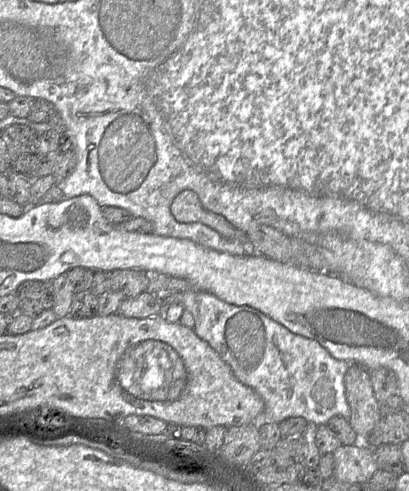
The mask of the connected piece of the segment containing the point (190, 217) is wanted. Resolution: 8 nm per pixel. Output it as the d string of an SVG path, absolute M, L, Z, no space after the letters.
M191 190L180 192L173 200L170 211L173 217L181 223L198 222L216 230L228 239L239 239L248 248L246 254L252 253L245 232L230 224L223 216L206 210L198 196Z

